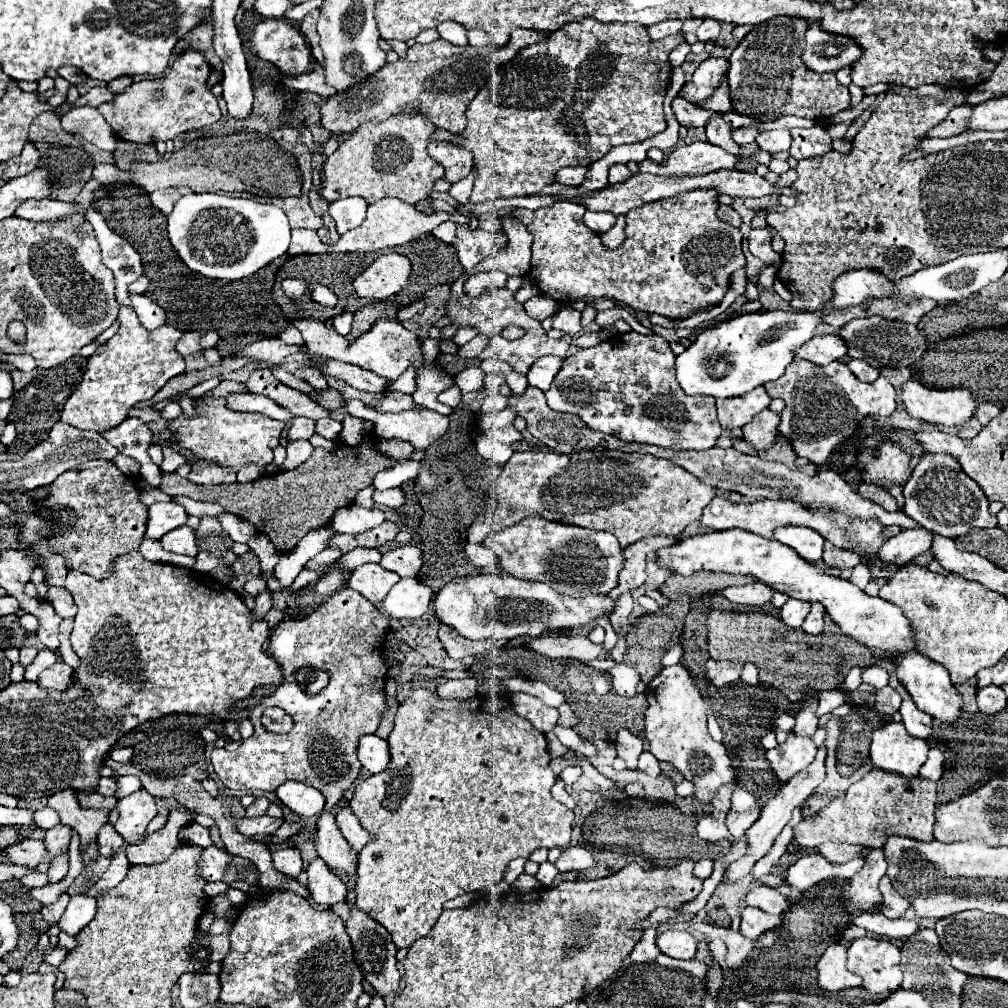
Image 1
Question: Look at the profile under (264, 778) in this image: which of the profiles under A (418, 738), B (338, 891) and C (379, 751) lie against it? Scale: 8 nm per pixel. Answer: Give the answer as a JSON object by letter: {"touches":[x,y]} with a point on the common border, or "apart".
{"A":{"touches":[357,868]},"B":{"touches":[327,865]},"C":{"touches":[357,746]}}

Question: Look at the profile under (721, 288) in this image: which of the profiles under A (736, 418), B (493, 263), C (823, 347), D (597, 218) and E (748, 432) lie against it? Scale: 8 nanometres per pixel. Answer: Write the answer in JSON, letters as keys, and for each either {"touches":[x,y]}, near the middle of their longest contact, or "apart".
{"A":"apart","B":{"touches":[530,238]},"C":"apart","D":{"touches":[587,225]},"E":"apart"}

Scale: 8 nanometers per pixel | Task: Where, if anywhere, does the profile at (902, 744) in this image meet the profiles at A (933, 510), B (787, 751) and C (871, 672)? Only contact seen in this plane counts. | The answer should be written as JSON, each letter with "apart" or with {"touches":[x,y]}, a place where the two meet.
{"A":"apart","B":"apart","C":"apart"}

